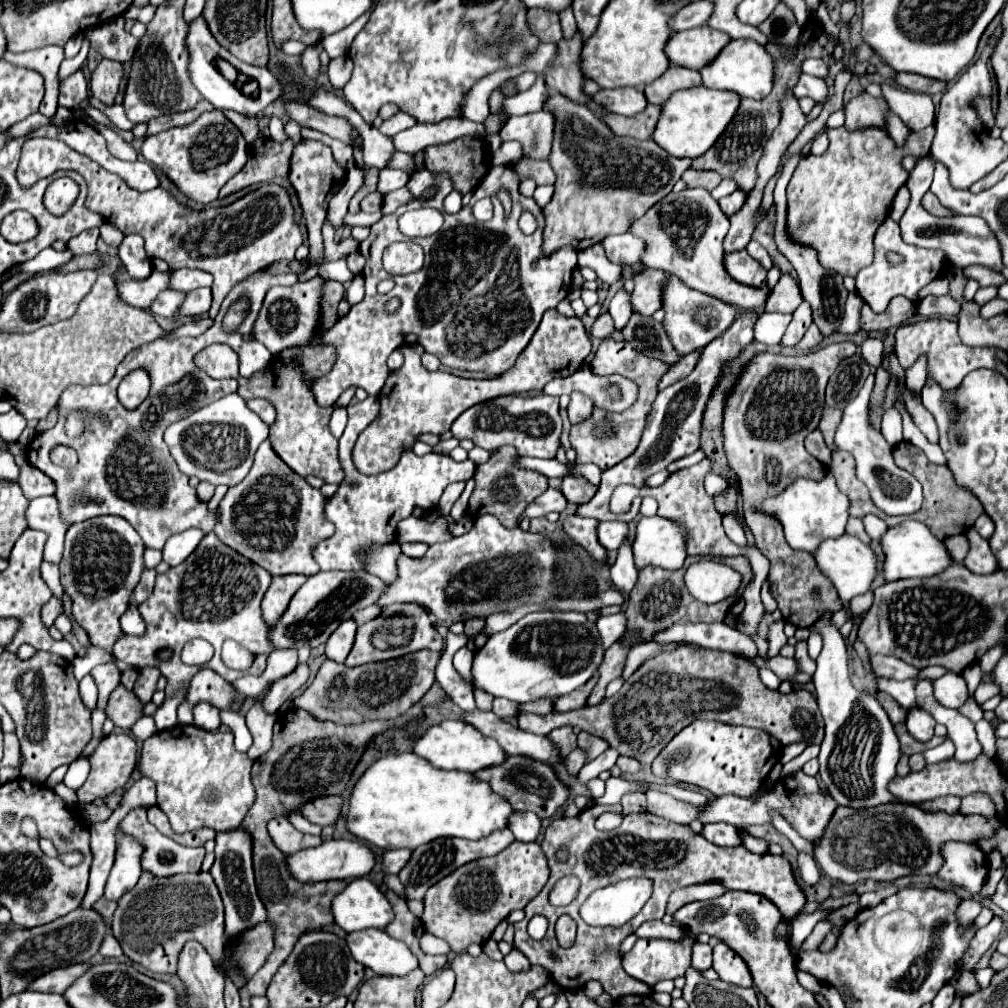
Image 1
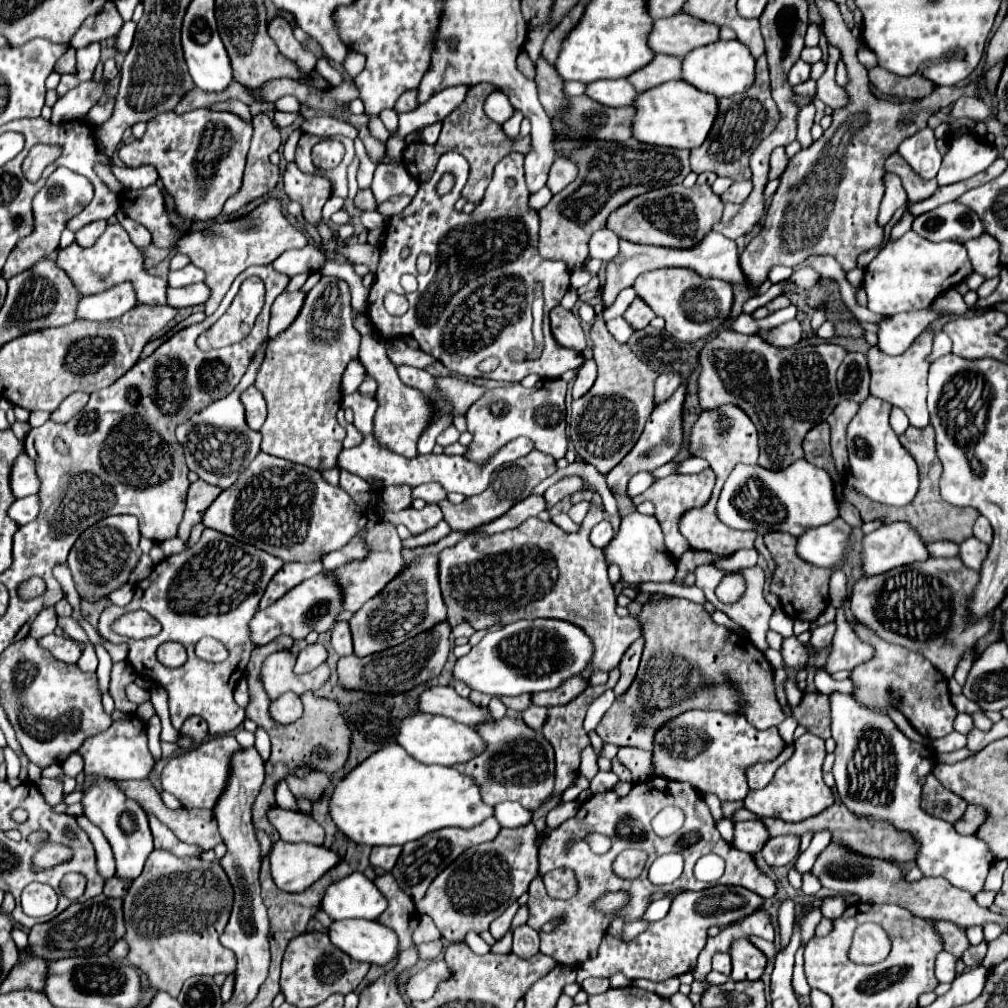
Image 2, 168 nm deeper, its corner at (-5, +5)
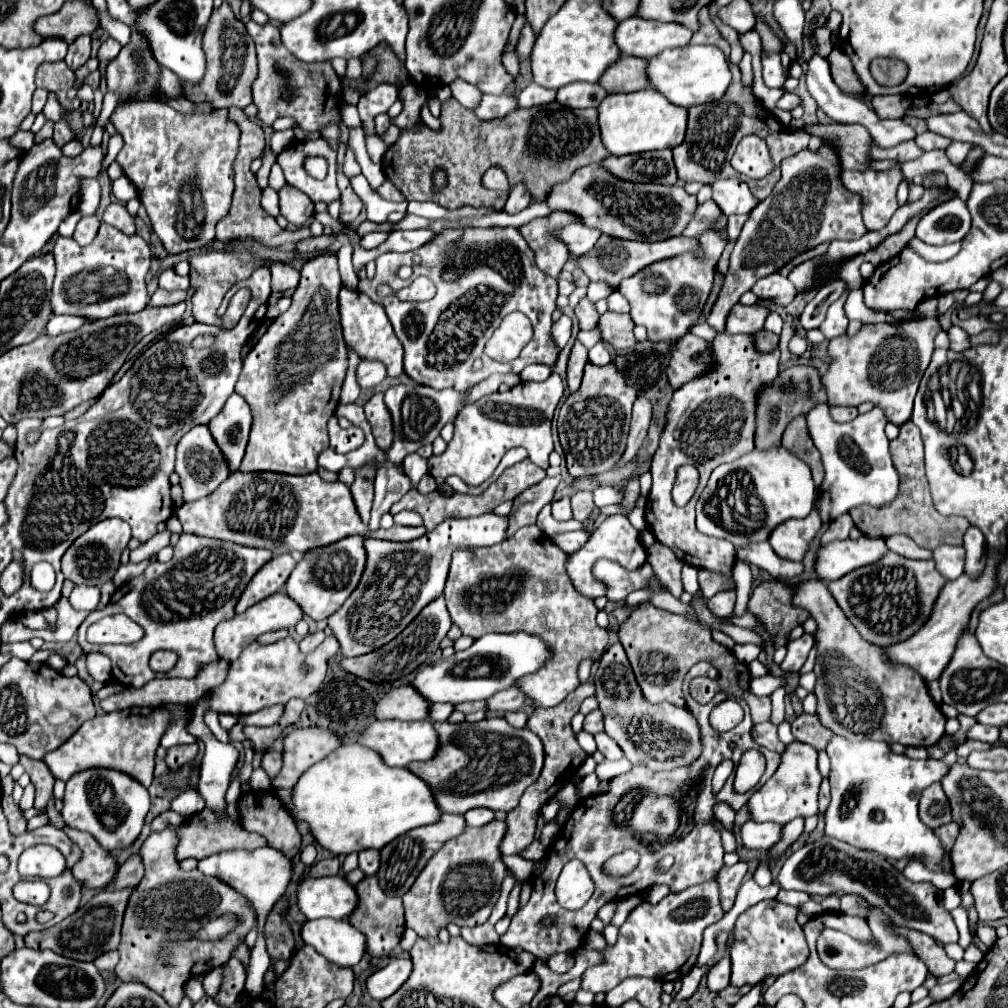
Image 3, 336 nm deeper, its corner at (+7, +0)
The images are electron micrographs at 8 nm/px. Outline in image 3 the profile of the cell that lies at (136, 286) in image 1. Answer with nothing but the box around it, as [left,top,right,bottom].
[46,314,88,336]

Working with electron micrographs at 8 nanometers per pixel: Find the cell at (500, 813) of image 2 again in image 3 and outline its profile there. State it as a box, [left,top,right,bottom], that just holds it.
[464,808,496,828]

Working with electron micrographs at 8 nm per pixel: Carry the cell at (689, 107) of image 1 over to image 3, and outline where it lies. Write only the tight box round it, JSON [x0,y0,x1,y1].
[598,88,688,156]

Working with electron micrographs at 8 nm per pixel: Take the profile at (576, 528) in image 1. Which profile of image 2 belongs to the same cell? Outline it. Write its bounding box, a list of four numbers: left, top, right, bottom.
[568,501,588,523]

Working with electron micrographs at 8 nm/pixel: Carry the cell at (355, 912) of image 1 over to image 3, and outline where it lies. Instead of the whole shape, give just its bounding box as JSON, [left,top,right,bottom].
[298,874,356,920]

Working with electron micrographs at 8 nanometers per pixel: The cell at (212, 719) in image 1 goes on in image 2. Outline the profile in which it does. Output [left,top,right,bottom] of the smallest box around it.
[98,529,284,737]

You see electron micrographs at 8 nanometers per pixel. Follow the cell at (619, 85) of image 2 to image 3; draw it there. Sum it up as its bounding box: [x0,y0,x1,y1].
[556,82,608,108]

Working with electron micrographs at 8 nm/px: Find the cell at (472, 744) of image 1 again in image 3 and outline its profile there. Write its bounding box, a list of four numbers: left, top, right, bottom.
[358,720,440,768]

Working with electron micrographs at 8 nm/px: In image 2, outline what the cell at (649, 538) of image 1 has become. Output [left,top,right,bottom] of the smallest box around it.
[604,511,676,587]

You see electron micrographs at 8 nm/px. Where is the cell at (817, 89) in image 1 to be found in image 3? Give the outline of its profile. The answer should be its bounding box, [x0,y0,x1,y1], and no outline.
[762,54,788,88]

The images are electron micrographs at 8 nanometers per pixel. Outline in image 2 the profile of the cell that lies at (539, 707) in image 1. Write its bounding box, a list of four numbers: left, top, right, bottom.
[500,695,530,711]

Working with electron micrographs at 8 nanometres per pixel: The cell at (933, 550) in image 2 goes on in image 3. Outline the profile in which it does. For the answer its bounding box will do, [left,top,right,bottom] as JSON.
[886,534,932,560]

